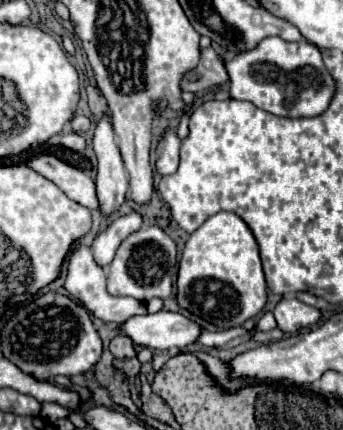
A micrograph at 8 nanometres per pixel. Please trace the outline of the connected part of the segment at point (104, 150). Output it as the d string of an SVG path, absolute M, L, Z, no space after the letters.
M104 114L94 128L94 140L92 140L94 152L98 156L98 174L96 174L96 188L98 188L98 200L100 210L104 214L116 212L128 192L128 174L116 144L116 136L112 130L112 120L108 114Z

